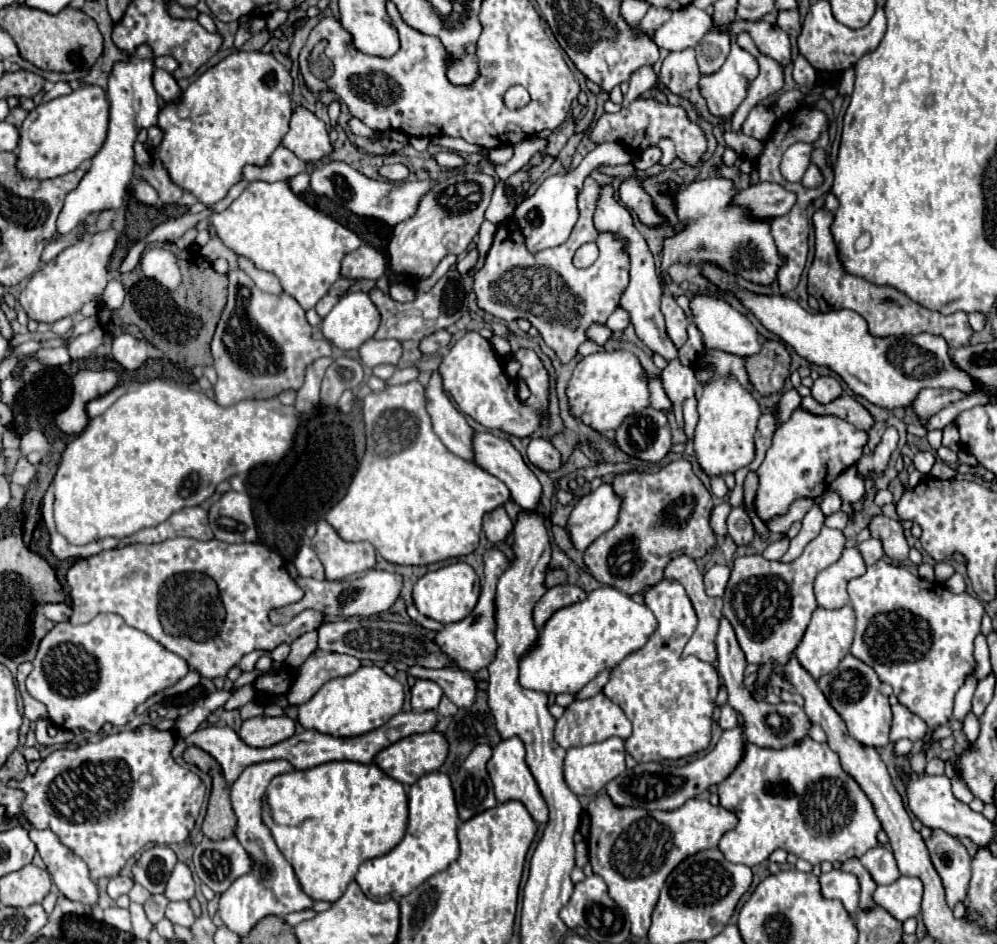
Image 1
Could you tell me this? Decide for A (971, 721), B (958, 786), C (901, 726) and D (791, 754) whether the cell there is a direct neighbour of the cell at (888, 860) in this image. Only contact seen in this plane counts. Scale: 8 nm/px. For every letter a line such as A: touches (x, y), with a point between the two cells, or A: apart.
A: apart
B: apart
C: apart
D: touches (868, 849)

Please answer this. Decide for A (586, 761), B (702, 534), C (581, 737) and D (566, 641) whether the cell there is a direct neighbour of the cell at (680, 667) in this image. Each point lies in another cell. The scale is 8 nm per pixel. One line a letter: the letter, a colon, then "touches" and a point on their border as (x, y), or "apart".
A: touches (624, 746)
B: touches (653, 584)
C: touches (622, 710)
D: touches (647, 638)

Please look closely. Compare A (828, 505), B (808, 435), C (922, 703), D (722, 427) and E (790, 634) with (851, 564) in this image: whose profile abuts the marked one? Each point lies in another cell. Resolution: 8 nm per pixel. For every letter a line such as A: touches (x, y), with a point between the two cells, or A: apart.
A: apart
B: apart
C: touches (849, 581)
D: apart
E: touches (819, 572)

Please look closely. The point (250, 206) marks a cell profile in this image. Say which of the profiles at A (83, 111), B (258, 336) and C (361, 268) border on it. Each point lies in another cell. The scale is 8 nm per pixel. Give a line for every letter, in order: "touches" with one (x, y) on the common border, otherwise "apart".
A: apart
B: touches (295, 299)
C: touches (345, 255)

